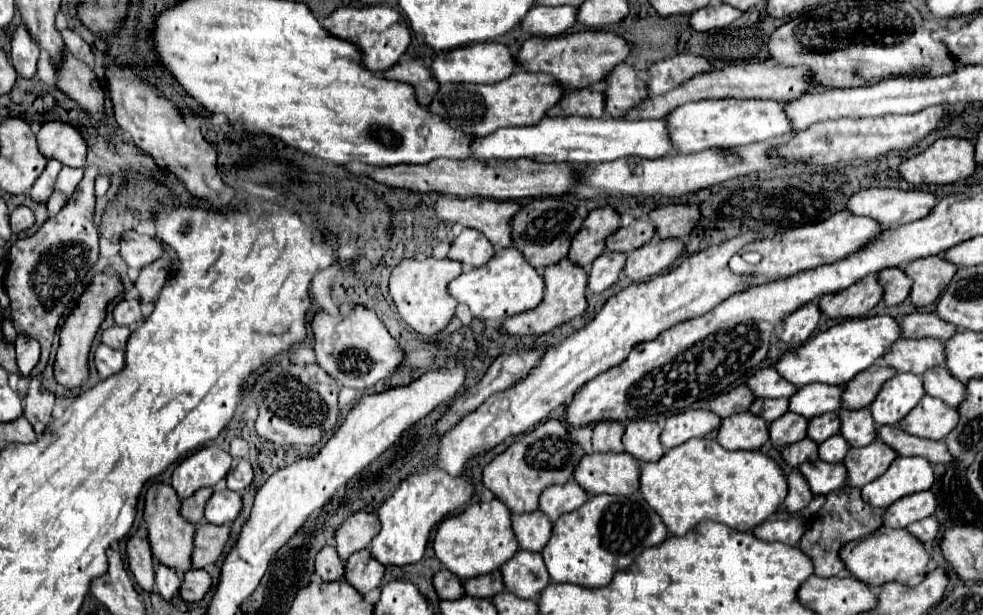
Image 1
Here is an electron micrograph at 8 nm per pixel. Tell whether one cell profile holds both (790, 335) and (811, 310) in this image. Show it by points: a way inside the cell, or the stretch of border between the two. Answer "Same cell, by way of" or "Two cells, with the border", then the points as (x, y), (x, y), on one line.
Same cell, by way of (789, 333)

